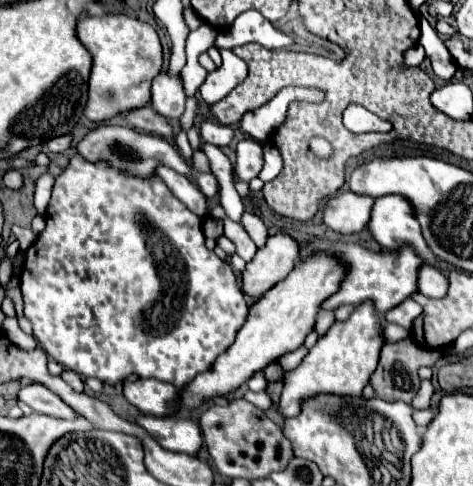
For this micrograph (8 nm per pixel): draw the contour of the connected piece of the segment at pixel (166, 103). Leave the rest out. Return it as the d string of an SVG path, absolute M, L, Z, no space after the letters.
M164 71L154 77L150 107L154 107L160 115L168 119L180 119L184 113L184 101L186 93L182 87L180 73L170 75L170 71Z

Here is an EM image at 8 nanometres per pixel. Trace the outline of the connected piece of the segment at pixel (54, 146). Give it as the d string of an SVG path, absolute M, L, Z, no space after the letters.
M72 135L54 137L54 139L50 139L50 141L46 143L46 147L48 147L50 153L62 153L62 151L66 151L66 149L70 147L70 141L72 141Z

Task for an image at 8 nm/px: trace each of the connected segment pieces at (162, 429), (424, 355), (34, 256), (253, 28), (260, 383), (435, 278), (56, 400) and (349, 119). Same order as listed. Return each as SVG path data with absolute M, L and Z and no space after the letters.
M136 415L136 423L144 427L164 449L198 455L202 447L202 435L198 423L188 417L150 417Z
M406 337L406 339L396 341L396 343L386 343L382 347L382 353L380 353L378 369L370 377L370 383L372 383L374 391L376 391L376 395L386 399L386 401L398 401L400 399L400 401L410 403L412 397L416 395L418 385L420 385L420 379L412 379L412 377L418 377L418 367L420 365L434 365L440 359L440 355L442 353L438 349L420 347L412 337Z
M74 155L74 157L70 159L68 167L66 167L66 169L56 177L56 181L54 181L52 199L50 199L50 203L48 203L48 207L46 207L46 229L38 235L38 239L34 241L34 247L30 247L30 249L26 251L26 255L24 255L24 271L22 271L22 275L20 275L20 289L22 289L22 297L24 297L24 315L30 319L32 327L34 327L34 337L38 339L40 347L42 347L54 361L58 361L60 365L64 365L64 367L76 371L76 373L82 375L82 377L96 377L96 379L100 379L102 383L108 383L108 385L116 385L116 383L126 381L130 375L138 375L140 379L154 377L154 379L160 379L160 381L168 381L168 383L172 383L172 385L176 385L176 387L182 389L182 387L186 387L198 373L208 371L208 369L214 365L216 357L222 355L222 353L234 343L236 333L238 333L238 329L244 325L246 315L248 315L248 305L246 305L244 293L242 293L240 287L238 287L238 281L236 281L236 275L234 275L230 263L222 261L214 251L208 251L206 245L204 245L202 219L200 219L200 217L194 217L194 215L186 209L186 205L182 205L178 199L174 199L172 193L170 193L170 189L166 189L166 185L162 185L162 179L160 179L160 177L148 177L148 179L142 179L142 177L122 177L122 173L114 173L114 169L110 169L110 165L102 165L102 161L100 161L100 163L90 163L90 161L86 161L84 157L78 157L78 155Z
M246 11L234 21L230 29L216 37L216 47L234 49L246 43L260 43L268 49L282 49L290 47L294 41L290 39L290 35L274 29L274 25L268 23L258 11Z
M256 371L252 377L250 377L250 381L248 381L248 387L250 387L250 391L264 391L266 387L268 387L268 381L266 381L266 377L264 377L264 371Z
M424 265L418 279L418 291L426 297L442 299L448 293L448 277L444 277L440 269Z
M32 383L24 387L18 399L30 405L40 415L48 415L56 419L76 419L78 417L78 413L72 407L68 407L56 393L52 393L48 387L42 387L40 383Z
M348 105L344 111L344 127L352 133L364 133L364 131L378 131L388 133L392 131L392 123L378 119L374 113L366 111L360 105Z

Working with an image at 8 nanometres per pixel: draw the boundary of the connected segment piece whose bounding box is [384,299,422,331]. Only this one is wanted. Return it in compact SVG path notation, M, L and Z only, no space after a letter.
M406 299L402 305L390 309L384 317L388 323L396 323L400 327L404 327L406 331L412 331L412 325L414 325L414 319L422 313L422 307L412 301L412 299Z

